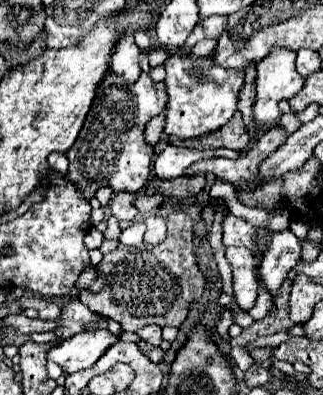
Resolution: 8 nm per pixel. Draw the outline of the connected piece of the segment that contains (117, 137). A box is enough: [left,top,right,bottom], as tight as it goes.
[65,71,167,201]

